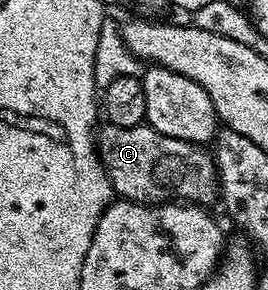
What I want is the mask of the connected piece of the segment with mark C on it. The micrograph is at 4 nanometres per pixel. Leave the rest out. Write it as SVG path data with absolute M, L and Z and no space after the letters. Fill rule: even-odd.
M111 123L99 126L96 131L96 146L98 149L98 156L100 161L104 165L104 169L108 173L110 178L110 184L114 187L115 196L121 197L123 200L131 203L150 203L151 201L185 201L190 205L210 205L210 202L217 200L220 195L220 188L218 186L218 166L214 164L214 156L205 146L197 143L189 143L183 139L177 139L176 137L168 137L164 133L157 131L155 127L149 125L143 125L141 127L117 127Z

